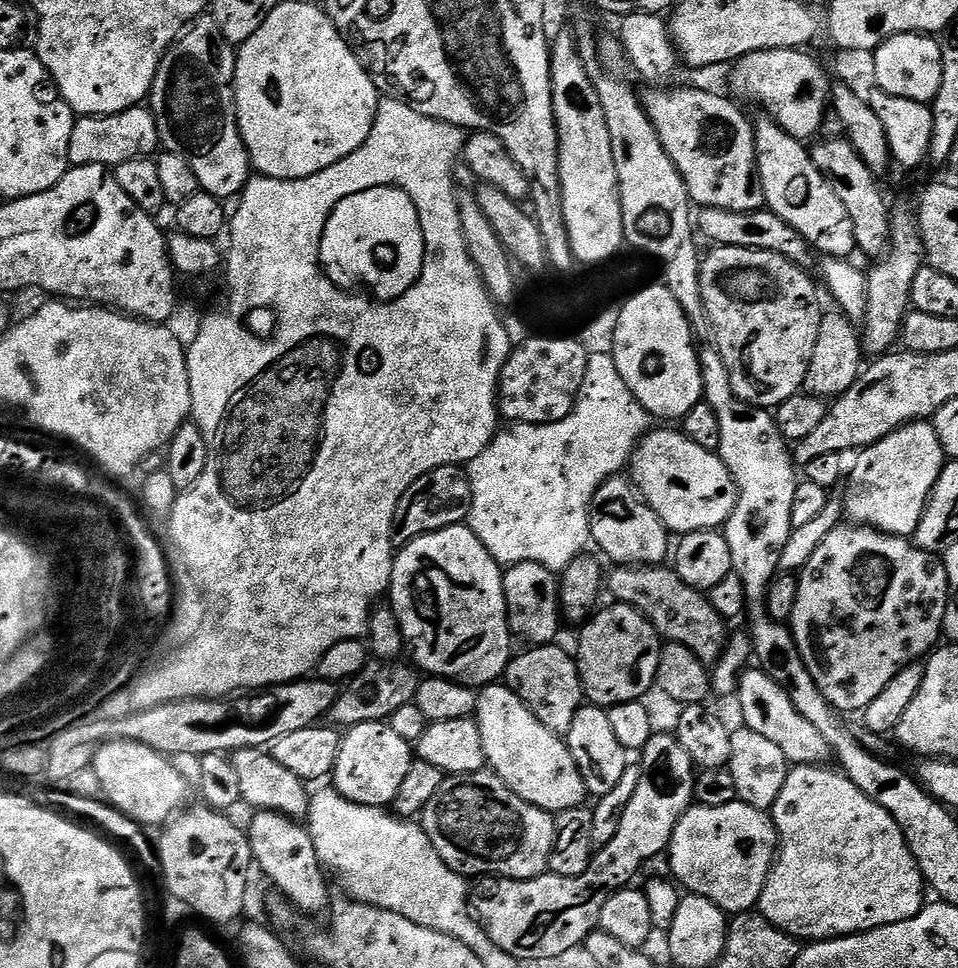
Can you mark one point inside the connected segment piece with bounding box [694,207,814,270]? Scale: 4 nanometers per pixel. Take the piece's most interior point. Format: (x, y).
(763, 230)

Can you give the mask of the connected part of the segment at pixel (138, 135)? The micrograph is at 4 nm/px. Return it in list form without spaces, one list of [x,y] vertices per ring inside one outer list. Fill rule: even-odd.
[[[137,106],[109,116],[79,117],[70,130],[68,163],[74,168],[87,164],[115,166],[127,160],[151,157],[160,147],[160,127],[156,124],[155,112],[151,107]]]

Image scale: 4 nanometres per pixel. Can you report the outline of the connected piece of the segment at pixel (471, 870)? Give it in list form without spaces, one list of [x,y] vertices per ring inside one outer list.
[[[491,770],[471,772],[461,776],[448,776],[442,782],[438,794],[434,794],[434,798],[430,798],[430,802],[424,808],[422,827],[424,833],[430,838],[430,842],[434,842],[434,850],[438,850],[438,854],[442,854],[442,862],[446,862],[446,866],[450,866],[450,870],[459,872],[465,878],[483,878],[491,874],[506,880],[533,880],[548,872],[548,863],[556,845],[556,816],[522,798],[518,798],[518,794],[514,794],[514,790],[510,790],[510,786],[506,786],[506,782],[502,782],[502,778],[498,778]]]

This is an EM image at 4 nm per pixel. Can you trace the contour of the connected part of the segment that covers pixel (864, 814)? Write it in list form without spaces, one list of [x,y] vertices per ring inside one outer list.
[[[814,764],[793,767],[782,794],[778,794],[770,809],[778,837],[778,855],[764,883],[758,912],[778,930],[801,942],[856,936],[859,932],[906,922],[926,904],[924,875],[898,822],[878,802],[862,794],[843,771],[833,768]]]

